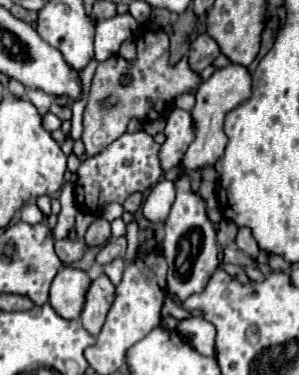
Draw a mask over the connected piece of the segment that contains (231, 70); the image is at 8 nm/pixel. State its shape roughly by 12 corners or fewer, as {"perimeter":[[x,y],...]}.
{"perimeter":[[228,65],[198,87],[196,139],[184,169],[224,153],[228,111],[250,97],[248,69]]}

